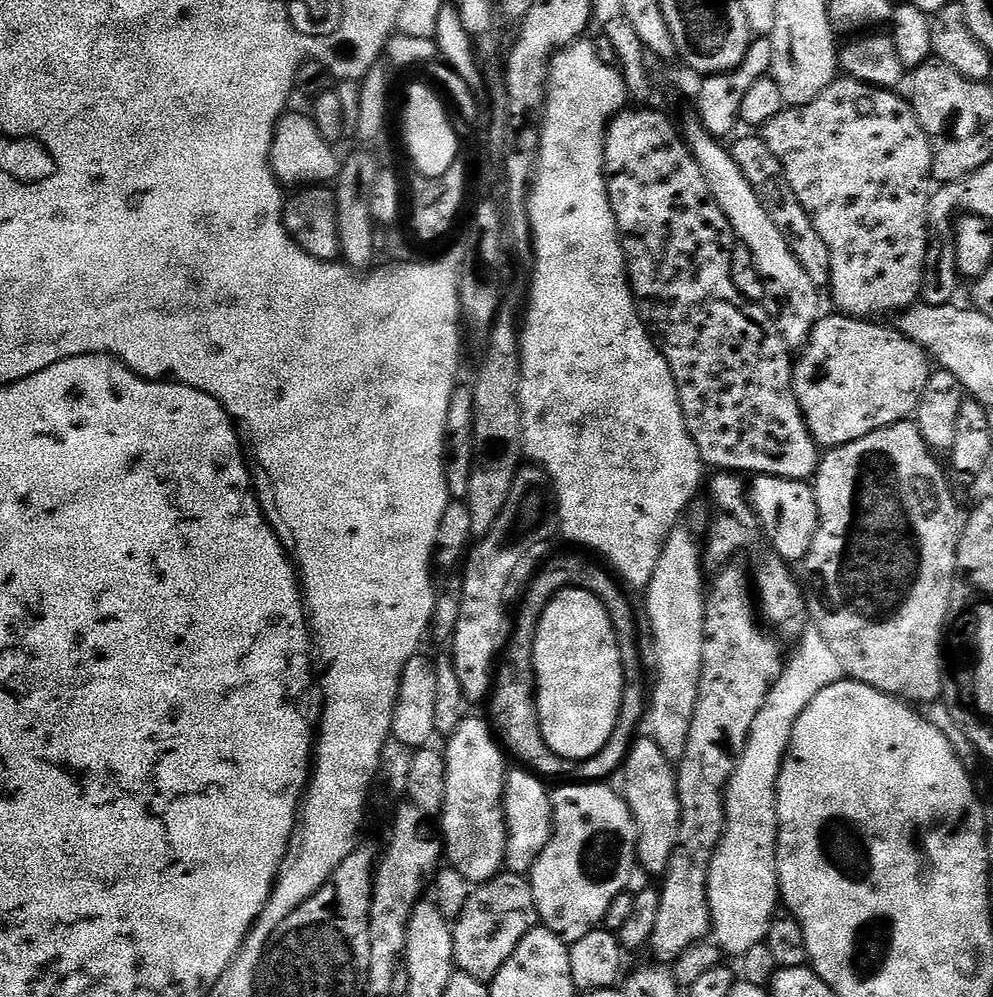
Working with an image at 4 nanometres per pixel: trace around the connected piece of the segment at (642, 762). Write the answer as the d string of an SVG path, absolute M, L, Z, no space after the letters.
M640 738L633 743L622 769L622 795L630 806L638 830L636 863L656 878L663 877L667 872L680 833L680 799L676 774L673 761L668 760L666 754L662 754L662 746L658 746L658 742L651 738Z

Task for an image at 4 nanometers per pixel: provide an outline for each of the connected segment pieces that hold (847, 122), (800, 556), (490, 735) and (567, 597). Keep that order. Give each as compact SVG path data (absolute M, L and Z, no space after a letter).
M837 78L825 92L819 96L814 102L810 102L805 108L799 110L788 110L783 113L782 118L771 120L770 123L764 125L762 129L762 139L768 143L770 150L774 154L774 158L778 158L778 162L782 162L782 170L784 171L783 178L792 187L794 194L798 198L798 202L806 210L806 214L814 222L814 230L818 230L818 234L822 234L822 242L826 242L826 246L830 250L830 262L832 263L832 283L830 285L830 293L836 299L836 304L841 313L846 316L854 316L857 318L888 318L893 314L899 314L915 305L921 299L924 290L924 267L926 266L926 258L928 257L928 197L930 189L934 184L934 177L932 175L932 143L928 140L928 135L922 130L922 126L918 122L916 112L912 108L911 103L907 99L900 97L901 93L896 90L889 90L887 88L875 88L869 84L863 84L857 80L850 80L847 78Z
M756 476L750 484L752 510L760 519L766 540L772 543L771 551L785 562L803 561L813 551L816 531L820 528L822 510L816 501L811 483L802 480L787 480L777 476Z
M466 718L456 733L447 737L446 744L448 748L443 749L446 802L438 817L438 828L442 833L447 863L465 876L469 884L479 886L500 875L504 868L508 841L508 824L504 820L504 781L510 768L504 765L505 753L487 719Z
M567 588L552 599L550 606L546 606L541 622L538 624L537 637L534 640L533 662L536 671L536 709L540 715L540 733L546 742L546 746L550 750L554 750L554 754L558 754L564 760L577 762L591 760L593 756L596 756L604 749L606 742L610 742L610 734L614 734L614 726L620 717L620 703L624 693L624 670L614 626L611 625L610 614L607 612L606 607L602 602L598 602L598 598L594 598L591 590L588 588Z

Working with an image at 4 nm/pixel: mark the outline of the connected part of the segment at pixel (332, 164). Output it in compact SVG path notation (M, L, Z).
M289 111L280 117L272 135L272 169L281 185L292 187L292 190L301 186L328 186L340 175L341 157L336 157L333 145L318 130L311 115Z

